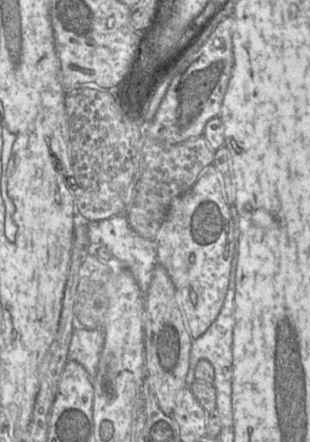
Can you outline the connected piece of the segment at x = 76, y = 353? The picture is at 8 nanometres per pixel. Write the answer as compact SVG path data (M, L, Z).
M76 327L69 345L68 359L81 364L93 380L97 374L103 345L103 329Z

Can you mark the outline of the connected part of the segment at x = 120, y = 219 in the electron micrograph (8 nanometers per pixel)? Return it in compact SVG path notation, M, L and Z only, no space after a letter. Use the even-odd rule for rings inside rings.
M125 214L115 215L108 219L89 221L87 235L90 244L103 244L122 266L127 269L136 280L139 288L145 294L151 284L153 270L158 263L157 245L155 240L148 240L138 235L129 225Z

